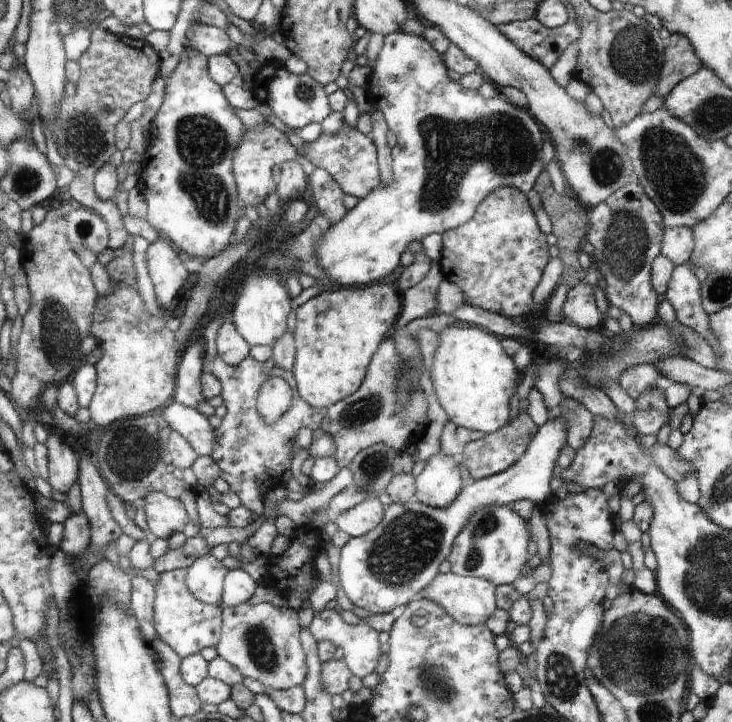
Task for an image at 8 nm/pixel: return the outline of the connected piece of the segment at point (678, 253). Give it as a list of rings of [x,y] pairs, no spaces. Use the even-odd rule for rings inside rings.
[[[665,227],[662,247],[662,254],[675,265],[688,263],[694,250],[692,227]]]

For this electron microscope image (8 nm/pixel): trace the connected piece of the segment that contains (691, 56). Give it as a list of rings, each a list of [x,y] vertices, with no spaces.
[[[672,32],[668,40],[664,72],[654,90],[654,95],[662,98],[667,97],[680,81],[704,67],[703,59],[696,54],[687,35]]]

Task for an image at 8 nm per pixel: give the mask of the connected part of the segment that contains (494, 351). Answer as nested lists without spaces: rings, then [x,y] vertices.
[[[447,326],[438,333],[438,348],[432,364],[432,384],[444,412],[456,426],[493,433],[508,423],[510,396],[518,372],[510,356],[491,332],[476,326]]]

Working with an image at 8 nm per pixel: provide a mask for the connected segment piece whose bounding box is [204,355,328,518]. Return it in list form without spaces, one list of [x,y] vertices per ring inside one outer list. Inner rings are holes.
[[[218,355],[212,360],[205,360],[204,366],[206,371],[212,373],[221,382],[221,395],[223,403],[226,406],[227,412],[222,419],[222,422],[218,428],[215,428],[215,445],[210,454],[212,460],[218,464],[219,477],[222,480],[226,480],[230,485],[230,491],[235,492],[238,498],[241,500],[241,505],[248,507],[248,510],[252,510],[252,514],[255,514],[255,518],[262,516],[264,507],[266,505],[264,493],[268,486],[267,478],[268,472],[274,468],[274,466],[280,466],[280,472],[288,470],[290,468],[290,458],[293,458],[293,438],[297,431],[304,428],[320,429],[322,426],[322,420],[327,415],[327,408],[316,408],[316,406],[310,406],[298,392],[296,386],[296,380],[294,378],[293,371],[282,370],[282,368],[275,367],[273,372],[266,374],[264,372],[264,363],[254,360],[254,358],[248,356],[246,360],[240,365],[230,366],[227,362],[224,362]],[[270,376],[282,377],[291,388],[292,398],[290,399],[290,408],[284,416],[280,416],[278,420],[274,420],[271,425],[266,424],[260,415],[258,414],[258,392],[260,392],[260,386],[268,380]]]

